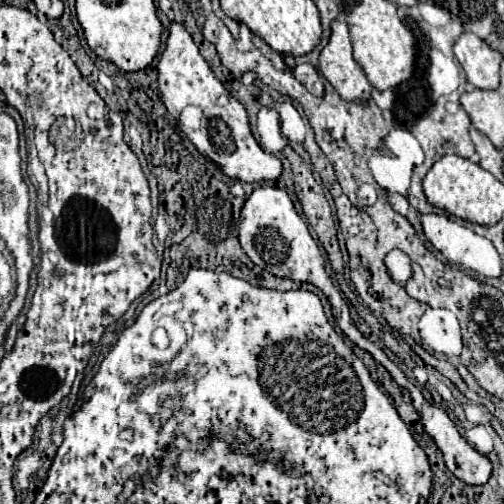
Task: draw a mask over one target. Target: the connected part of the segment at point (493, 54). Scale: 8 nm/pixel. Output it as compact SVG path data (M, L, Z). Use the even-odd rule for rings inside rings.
M464 31L458 41L454 43L454 55L456 59L460 61L466 77L468 77L468 83L472 83L472 87L478 87L478 89L496 89L498 83L500 83L500 61L502 61L502 53L490 49L486 45L486 41L482 41L478 35L470 33L470 31Z

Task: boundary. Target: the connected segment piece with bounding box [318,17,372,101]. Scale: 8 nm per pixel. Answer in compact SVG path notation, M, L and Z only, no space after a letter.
M342 17L332 21L332 33L318 57L318 69L344 101L368 101L372 85L352 57L348 25Z

